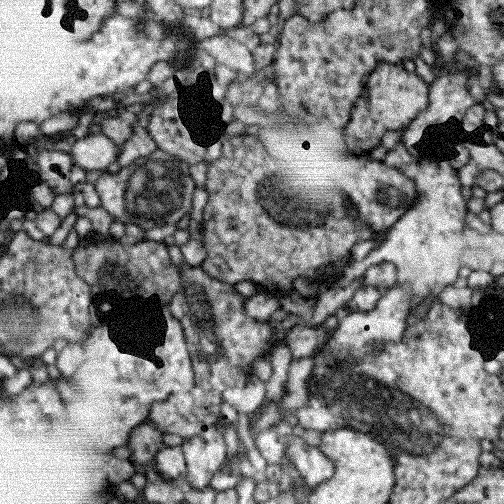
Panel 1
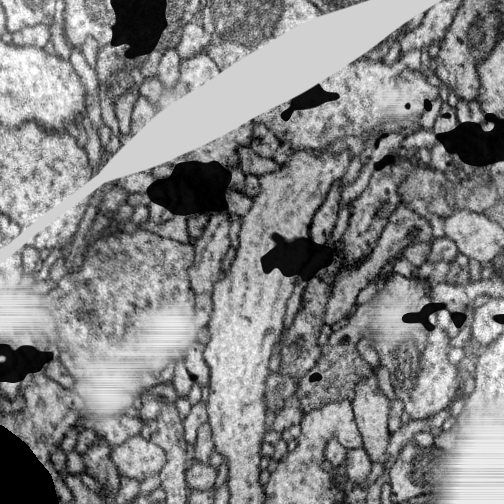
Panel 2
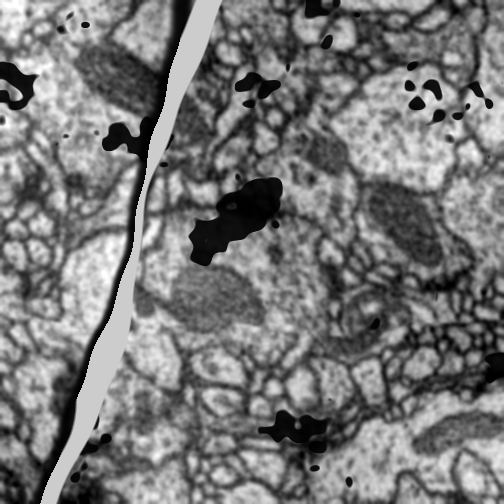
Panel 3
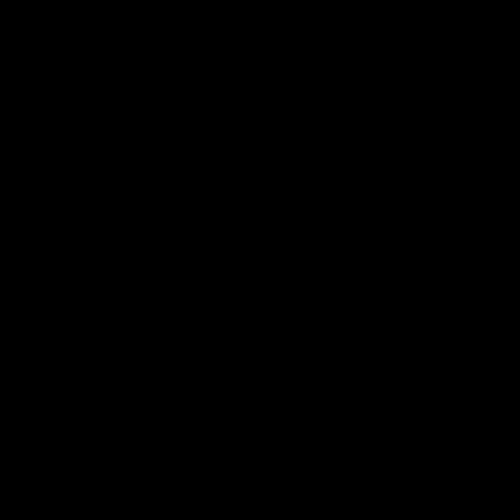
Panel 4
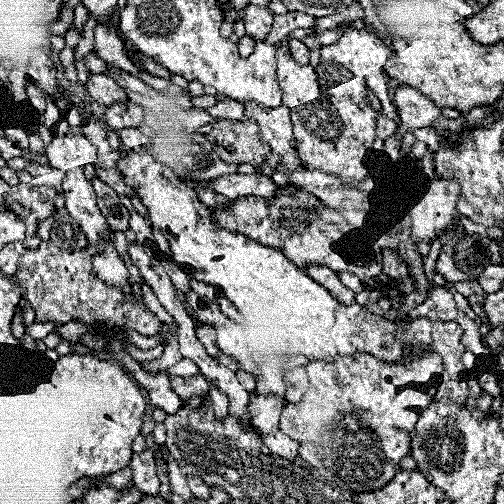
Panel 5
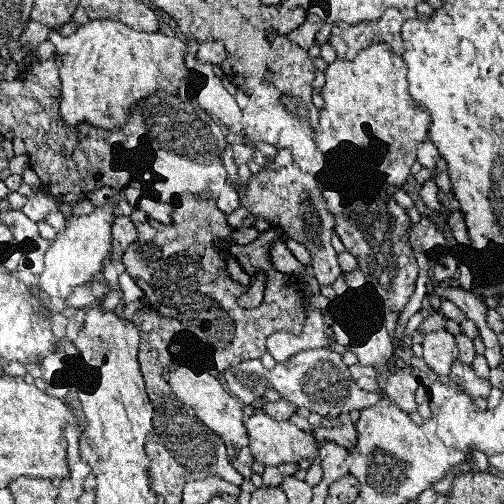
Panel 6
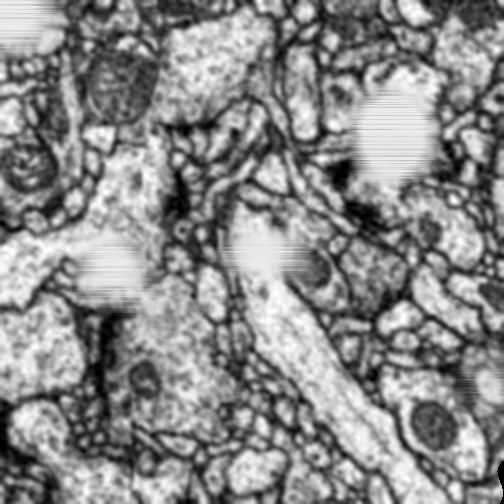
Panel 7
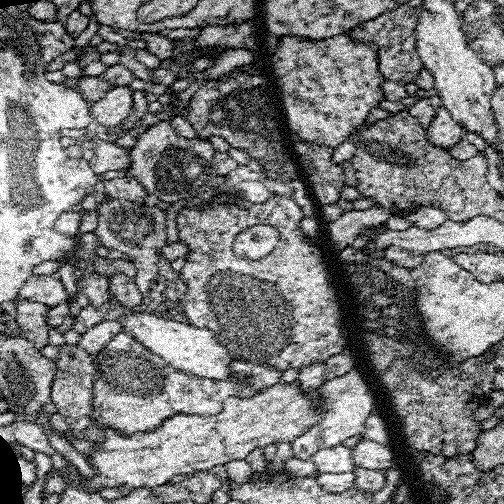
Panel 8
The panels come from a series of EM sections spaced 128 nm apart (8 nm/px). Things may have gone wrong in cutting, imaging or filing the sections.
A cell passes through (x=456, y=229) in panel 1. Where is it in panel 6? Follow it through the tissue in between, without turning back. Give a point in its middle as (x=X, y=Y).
(x=123, y=443)

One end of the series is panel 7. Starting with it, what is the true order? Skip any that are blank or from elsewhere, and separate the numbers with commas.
7, 2, 5, 6, 8, 3, 1

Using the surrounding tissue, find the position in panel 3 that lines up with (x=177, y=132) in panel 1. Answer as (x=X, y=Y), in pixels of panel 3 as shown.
(x=328, y=382)

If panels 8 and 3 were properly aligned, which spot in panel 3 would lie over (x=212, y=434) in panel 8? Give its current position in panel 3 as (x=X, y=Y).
(x=70, y=355)

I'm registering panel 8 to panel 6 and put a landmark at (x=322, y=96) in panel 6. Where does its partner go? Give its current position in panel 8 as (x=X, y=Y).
(x=364, y=115)

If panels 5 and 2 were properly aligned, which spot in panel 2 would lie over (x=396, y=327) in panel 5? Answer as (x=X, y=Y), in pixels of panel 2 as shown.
(x=370, y=131)

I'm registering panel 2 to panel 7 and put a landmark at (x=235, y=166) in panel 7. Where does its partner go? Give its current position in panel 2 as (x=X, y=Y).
(x=294, y=199)

